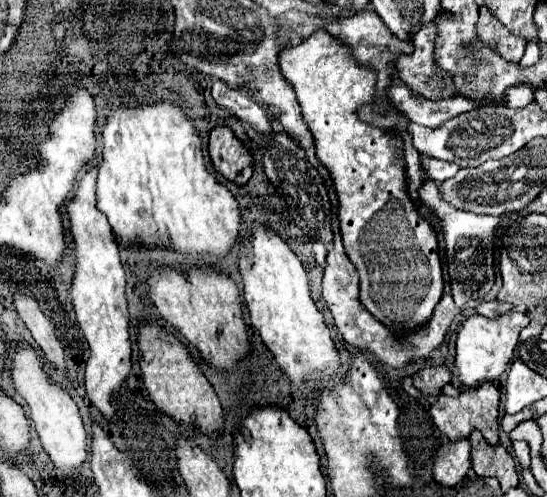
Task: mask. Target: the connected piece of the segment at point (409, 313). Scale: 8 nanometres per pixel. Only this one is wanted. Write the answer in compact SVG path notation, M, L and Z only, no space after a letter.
M314 32L310 38L294 48L282 48L280 68L284 78L292 82L296 90L304 122L314 134L316 156L332 174L334 188L340 200L340 230L344 238L344 248L360 276L360 302L382 324L394 330L398 326L414 328L418 324L424 324L438 304L444 288L442 266L438 258L438 240L430 224L416 214L414 204L406 196L400 140L382 128L360 122L356 116L358 106L372 102L376 74L358 66L356 60L350 56L350 50L324 32Z

